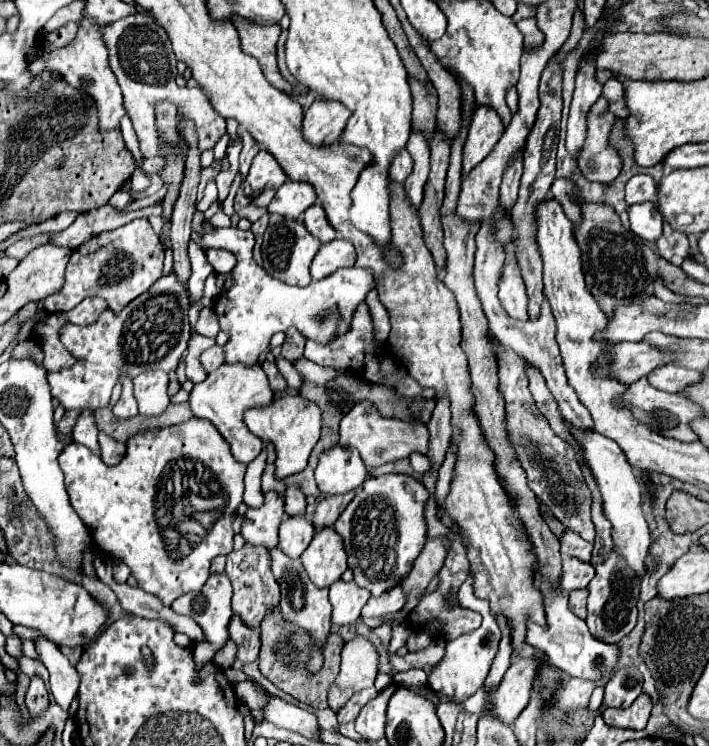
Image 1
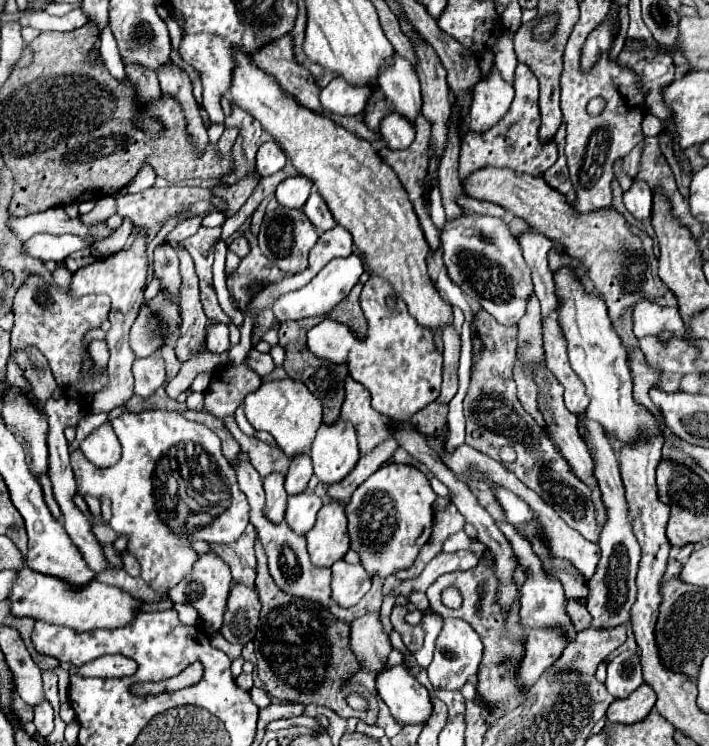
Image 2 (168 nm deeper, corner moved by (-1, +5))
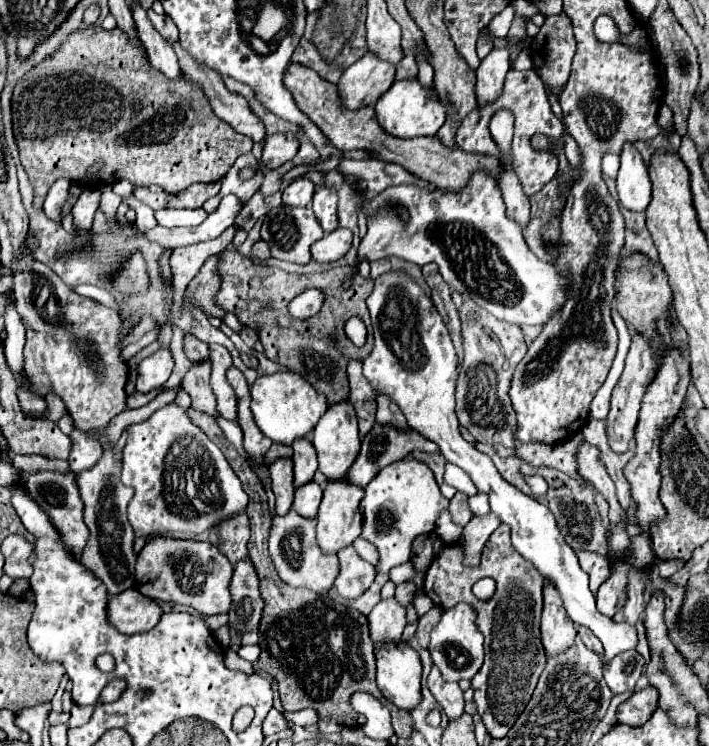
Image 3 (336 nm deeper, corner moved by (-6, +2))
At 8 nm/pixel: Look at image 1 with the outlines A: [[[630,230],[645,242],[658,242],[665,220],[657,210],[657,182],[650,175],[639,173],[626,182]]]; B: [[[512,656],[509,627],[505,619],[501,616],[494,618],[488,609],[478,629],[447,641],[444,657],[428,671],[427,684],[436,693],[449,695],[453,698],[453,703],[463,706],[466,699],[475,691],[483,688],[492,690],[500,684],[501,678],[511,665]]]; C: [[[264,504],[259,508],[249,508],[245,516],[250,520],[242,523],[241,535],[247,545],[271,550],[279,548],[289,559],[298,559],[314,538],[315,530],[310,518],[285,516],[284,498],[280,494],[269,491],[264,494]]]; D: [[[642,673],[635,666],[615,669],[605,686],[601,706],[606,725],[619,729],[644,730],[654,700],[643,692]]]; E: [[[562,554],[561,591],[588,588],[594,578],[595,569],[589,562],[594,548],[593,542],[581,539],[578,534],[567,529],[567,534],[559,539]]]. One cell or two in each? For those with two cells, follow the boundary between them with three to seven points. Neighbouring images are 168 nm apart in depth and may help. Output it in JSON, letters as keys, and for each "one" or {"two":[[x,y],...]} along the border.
{"A":{"two":[[656,204],[645,200],[628,207]]},"B":{"two":[[496,618],[496,623],[500,628],[499,643],[485,678],[484,687]]},"C":{"two":[[284,515],[278,527],[277,547]]},"D":{"two":[[642,691],[628,706],[606,707],[602,709]]},"E":{"two":[[562,555],[565,553],[588,562]]}}

